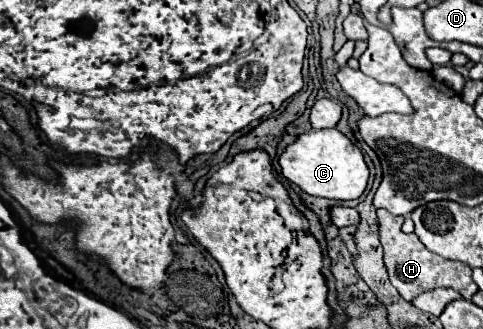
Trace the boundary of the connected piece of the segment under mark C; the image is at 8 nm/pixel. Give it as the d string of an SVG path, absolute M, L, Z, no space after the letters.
M337 128L309 130L301 134L291 146L285 148L279 158L279 166L289 182L297 184L307 194L321 198L357 200L365 192L369 180L369 168L361 150Z

